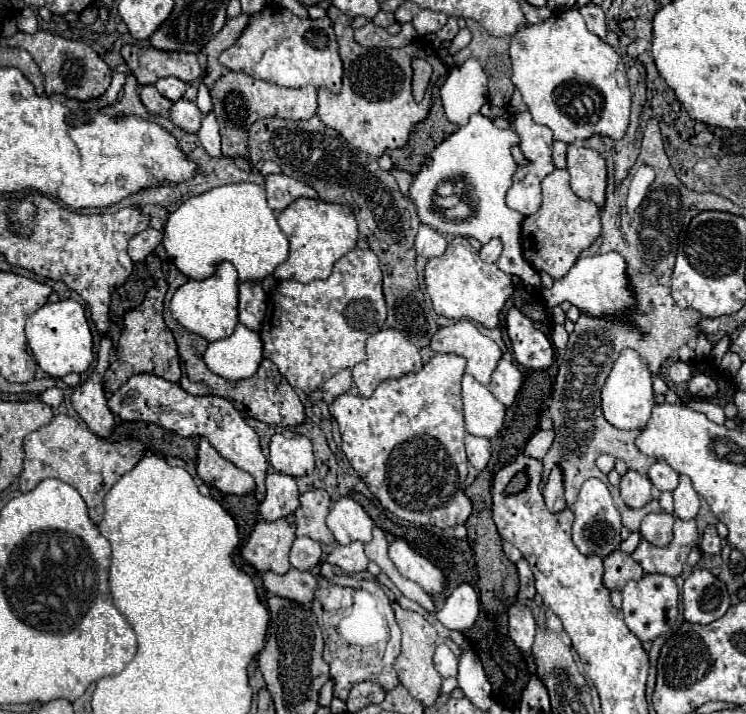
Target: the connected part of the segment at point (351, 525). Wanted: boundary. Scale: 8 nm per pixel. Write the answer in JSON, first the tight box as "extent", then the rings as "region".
{"extent":[327,496,373,544],"region":[[[345,496],[333,502],[327,516],[327,526],[339,544],[351,544],[353,540],[365,544],[371,540],[373,520],[363,510],[363,506],[359,506],[353,498]]]}

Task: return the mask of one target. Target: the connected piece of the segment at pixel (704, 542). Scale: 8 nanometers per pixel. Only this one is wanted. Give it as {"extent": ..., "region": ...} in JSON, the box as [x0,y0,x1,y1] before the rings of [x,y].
{"extent":[699,526,721,556],"region":[[[715,526],[705,528],[703,538],[701,538],[701,544],[699,544],[699,552],[701,552],[703,556],[715,556],[715,554],[721,552],[721,538],[717,536]]]}

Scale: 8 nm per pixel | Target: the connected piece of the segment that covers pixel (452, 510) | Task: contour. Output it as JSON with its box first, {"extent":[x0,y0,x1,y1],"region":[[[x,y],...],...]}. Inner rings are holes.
{"extent":[329,354,473,528],"region":[[[435,354],[419,372],[401,378],[385,380],[377,386],[371,398],[341,394],[329,404],[331,416],[339,424],[343,438],[343,452],[353,470],[367,484],[371,494],[401,520],[417,524],[433,524],[449,528],[465,524],[473,506],[463,492],[467,476],[465,458],[465,422],[461,406],[461,378],[465,372],[465,360],[455,354]]]}

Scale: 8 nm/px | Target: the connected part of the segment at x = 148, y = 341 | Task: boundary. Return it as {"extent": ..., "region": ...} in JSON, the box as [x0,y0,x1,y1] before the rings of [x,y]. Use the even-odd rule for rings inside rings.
{"extent":[103,270,181,392],"region":[[[153,270],[155,286],[147,292],[143,304],[125,314],[125,328],[119,338],[119,346],[115,352],[115,360],[103,374],[103,390],[115,392],[121,384],[125,384],[135,374],[155,374],[169,382],[179,382],[181,368],[179,368],[179,354],[177,344],[171,330],[163,322],[163,298],[167,292],[167,282],[159,270]]]}

